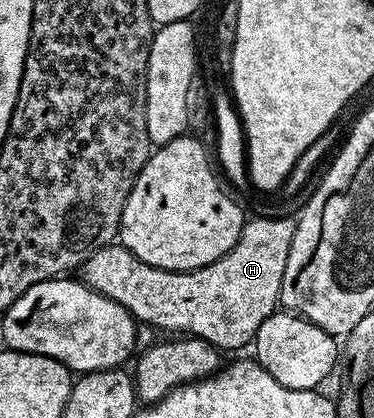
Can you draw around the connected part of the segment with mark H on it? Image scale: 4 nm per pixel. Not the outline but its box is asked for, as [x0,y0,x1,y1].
[82,216,296,350]

